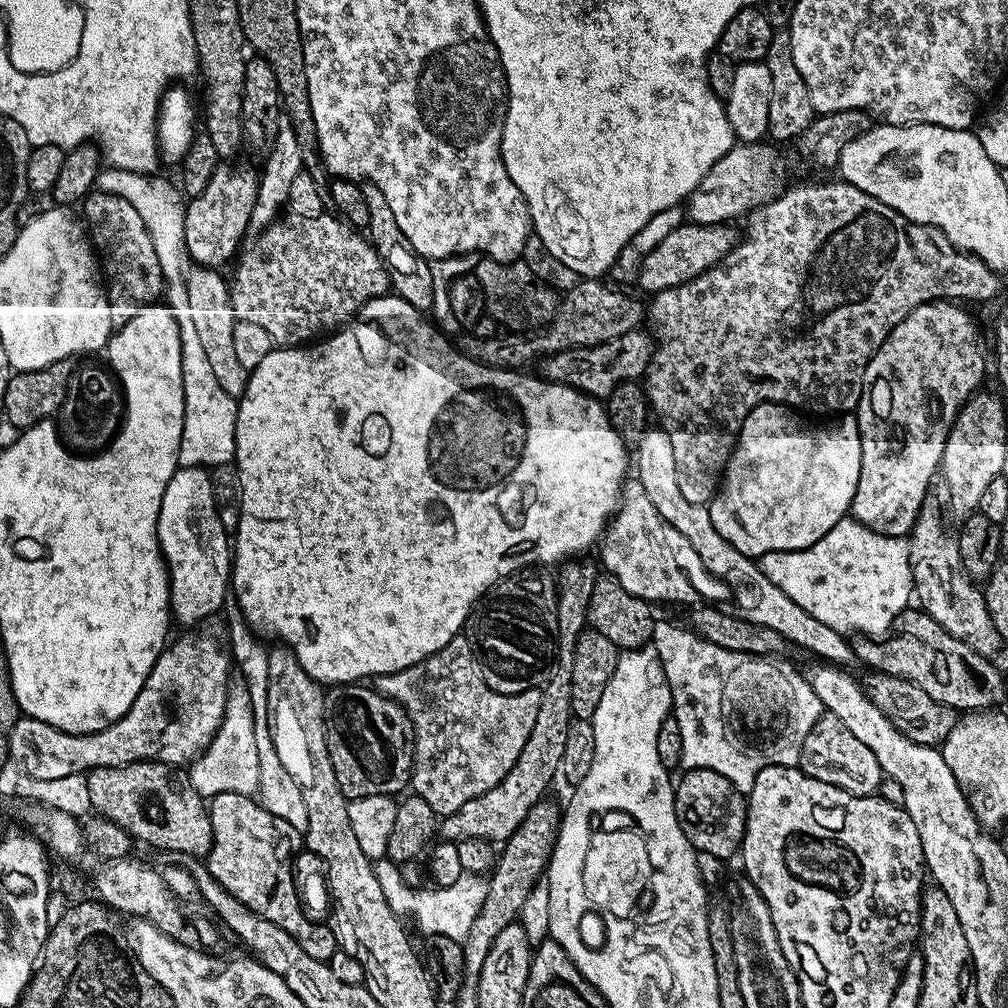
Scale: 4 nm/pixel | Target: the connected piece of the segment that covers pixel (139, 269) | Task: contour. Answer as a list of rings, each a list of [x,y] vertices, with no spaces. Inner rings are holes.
[[[93,190],[84,197],[83,223],[92,241],[92,247],[102,261],[102,272],[106,277],[106,291],[112,301],[112,323],[119,326],[130,322],[132,312],[137,308],[145,308],[147,304],[155,304],[161,299],[164,291],[164,275],[162,266],[158,266],[158,254],[154,252],[154,245],[142,217],[134,210],[134,206],[118,194]],[[120,308],[128,308],[120,312]]]

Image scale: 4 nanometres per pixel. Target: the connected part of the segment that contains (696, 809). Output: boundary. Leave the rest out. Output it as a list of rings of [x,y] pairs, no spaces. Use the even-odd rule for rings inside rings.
[[[689,768],[685,776],[675,781],[676,817],[682,834],[697,853],[713,856],[716,860],[728,860],[741,851],[747,824],[748,802],[745,793],[740,792],[725,776],[705,768]]]

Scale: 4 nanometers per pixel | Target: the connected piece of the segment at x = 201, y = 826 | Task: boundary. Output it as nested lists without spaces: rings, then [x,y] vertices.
[[[140,760],[124,767],[92,768],[85,777],[91,811],[122,827],[135,841],[200,859],[208,856],[213,846],[209,807],[183,769]]]

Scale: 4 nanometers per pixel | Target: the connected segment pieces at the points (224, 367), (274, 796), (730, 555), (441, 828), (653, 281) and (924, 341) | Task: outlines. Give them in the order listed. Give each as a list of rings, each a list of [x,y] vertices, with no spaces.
[[[203,266],[195,267],[188,274],[190,315],[219,385],[228,395],[239,399],[244,395],[249,373],[235,355],[234,326],[238,321],[231,307],[227,279],[224,280],[220,275],[222,274],[217,269]]]
[[[230,602],[225,605],[225,614],[228,620],[229,637],[227,636],[227,639],[230,654],[235,665],[237,662],[240,672],[244,676],[242,680],[250,694],[252,713],[254,714],[254,735],[258,744],[258,778],[260,779],[259,802],[263,808],[270,810],[270,814],[278,814],[278,818],[282,818],[282,822],[290,822],[290,826],[294,826],[297,833],[303,834],[308,828],[306,802],[302,802],[302,794],[298,790],[298,782],[294,782],[294,778],[290,778],[290,774],[286,774],[282,762],[278,762],[278,754],[274,750],[274,742],[268,729],[268,718],[270,715],[270,701],[268,699],[268,679],[270,678],[270,670],[268,669],[269,649],[267,647],[263,648],[259,644],[261,641],[252,629],[248,627],[240,608],[235,603]]]
[[[649,426],[640,435],[634,448],[634,476],[640,481],[642,490],[646,490],[646,498],[654,502],[654,510],[664,519],[665,525],[672,528],[678,535],[696,551],[698,559],[704,563],[704,568],[712,576],[717,576],[726,587],[732,591],[732,600],[736,603],[735,611],[743,620],[754,622],[758,626],[770,626],[789,644],[797,644],[808,652],[813,652],[819,659],[834,666],[850,666],[857,663],[852,652],[851,643],[845,633],[830,629],[823,622],[818,622],[813,615],[808,614],[798,606],[794,599],[785,591],[770,582],[753,557],[742,554],[714,530],[714,522],[710,522],[707,507],[691,505],[686,502],[678,486],[678,470],[674,462],[674,446],[670,446],[670,438],[659,426]]]
[[[568,562],[555,573],[556,582],[556,613],[558,614],[558,630],[556,631],[556,658],[551,670],[548,671],[548,680],[540,688],[542,702],[538,705],[538,714],[534,717],[534,726],[530,729],[530,734],[526,737],[526,746],[522,746],[522,754],[518,754],[518,762],[510,768],[510,774],[506,778],[490,789],[486,794],[478,798],[472,798],[470,802],[458,806],[449,816],[443,817],[438,824],[438,836],[444,842],[457,842],[460,840],[480,839],[489,840],[496,846],[503,845],[522,826],[526,814],[530,814],[532,807],[539,800],[545,799],[549,795],[548,787],[552,784],[552,779],[557,779],[562,762],[562,753],[566,746],[566,738],[574,728],[574,717],[572,714],[572,679],[574,678],[574,646],[578,638],[588,628],[588,611],[590,610],[590,594],[594,592],[594,582],[598,575],[598,568],[595,563],[580,564],[575,568],[575,563]]]
[[[682,222],[654,250],[643,253],[640,270],[636,274],[636,284],[647,294],[655,294],[685,284],[688,280],[698,278],[708,268],[720,263],[730,254],[730,250],[738,243],[738,232],[725,224],[702,225]]]
[[[938,300],[931,304],[918,306],[904,321],[894,327],[893,332],[882,342],[880,349],[872,353],[869,364],[866,366],[864,392],[860,396],[860,405],[854,411],[860,431],[860,441],[862,442],[862,466],[860,467],[858,486],[854,490],[850,516],[857,520],[862,527],[866,527],[878,535],[907,537],[911,533],[916,524],[917,516],[925,507],[924,495],[927,494],[932,479],[937,479],[940,459],[944,453],[944,443],[952,428],[952,423],[956,420],[961,408],[964,407],[964,403],[983,385],[980,383],[984,380],[984,348],[980,345],[980,332],[976,329],[975,322],[972,321],[971,314],[964,308],[967,307],[947,300]]]

